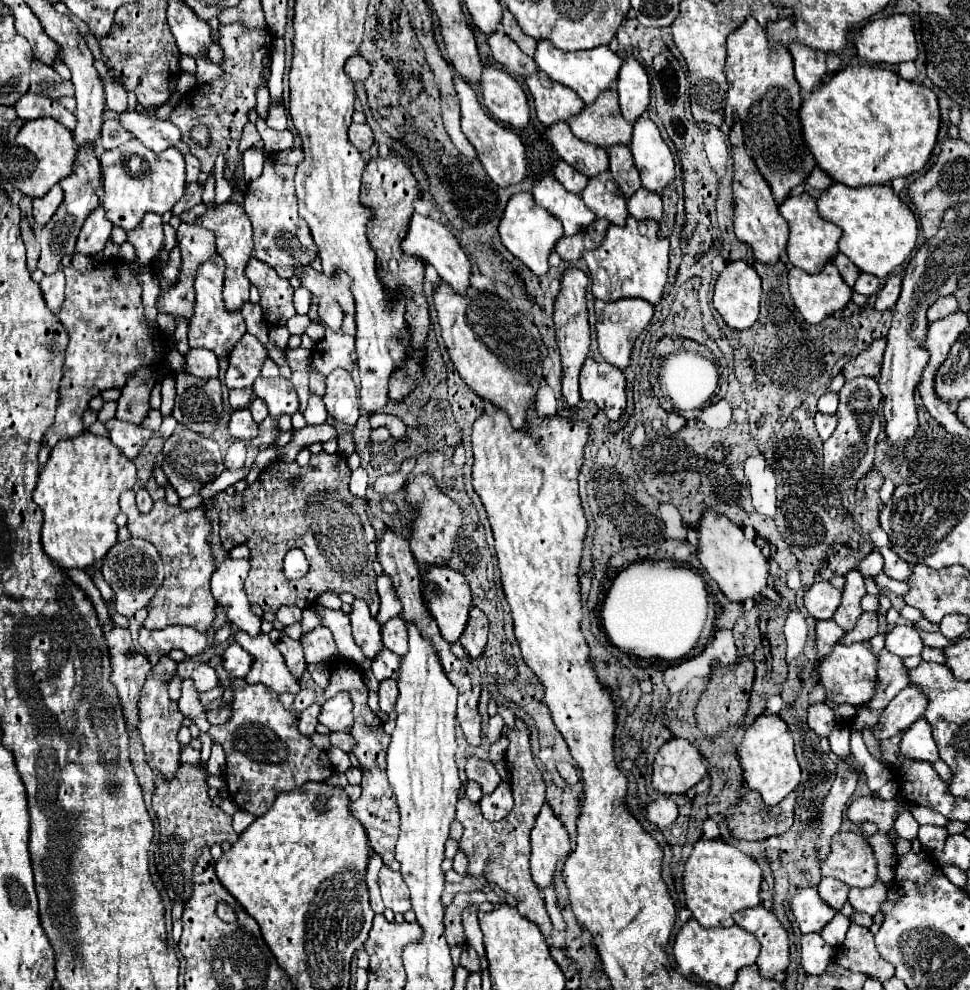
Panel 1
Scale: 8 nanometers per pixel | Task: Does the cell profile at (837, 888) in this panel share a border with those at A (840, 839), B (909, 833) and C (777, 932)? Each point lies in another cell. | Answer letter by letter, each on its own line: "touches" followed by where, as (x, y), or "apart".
A: touches (837, 879)
B: apart
C: apart

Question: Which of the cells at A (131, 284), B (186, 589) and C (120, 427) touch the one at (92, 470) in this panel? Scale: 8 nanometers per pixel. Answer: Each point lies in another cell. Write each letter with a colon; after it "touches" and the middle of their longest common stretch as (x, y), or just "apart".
A: touches (68, 437)
B: touches (119, 498)
C: touches (119, 449)

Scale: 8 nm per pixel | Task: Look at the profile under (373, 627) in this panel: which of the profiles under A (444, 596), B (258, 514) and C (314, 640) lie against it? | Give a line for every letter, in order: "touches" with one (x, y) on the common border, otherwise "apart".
A: apart
B: touches (367, 605)
C: apart

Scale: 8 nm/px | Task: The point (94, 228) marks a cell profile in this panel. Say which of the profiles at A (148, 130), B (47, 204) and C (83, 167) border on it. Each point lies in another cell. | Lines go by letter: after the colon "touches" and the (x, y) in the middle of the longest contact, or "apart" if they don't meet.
A: apart
B: apart
C: touches (81, 227)

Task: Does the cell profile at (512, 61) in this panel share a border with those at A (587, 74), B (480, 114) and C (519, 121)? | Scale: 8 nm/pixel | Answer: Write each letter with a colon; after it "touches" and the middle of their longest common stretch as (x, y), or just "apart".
A: touches (535, 62)
B: apart
C: touches (508, 72)

